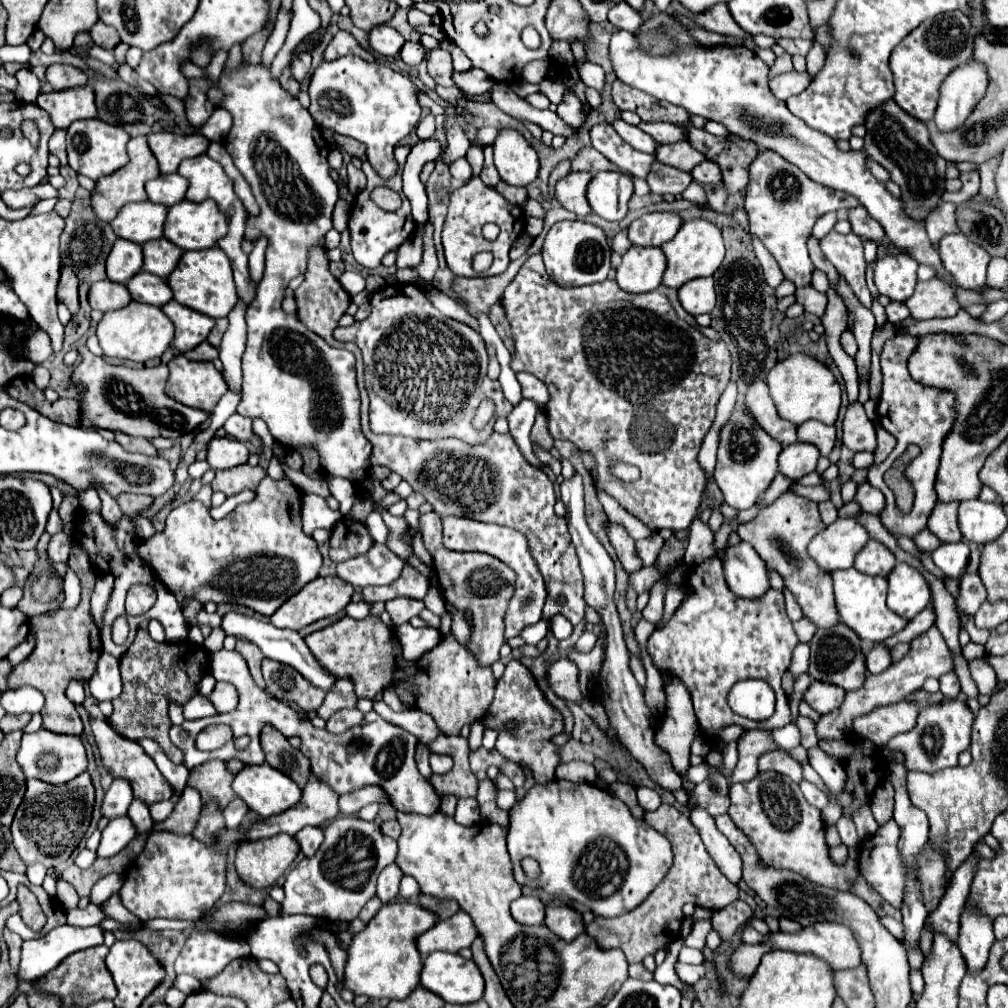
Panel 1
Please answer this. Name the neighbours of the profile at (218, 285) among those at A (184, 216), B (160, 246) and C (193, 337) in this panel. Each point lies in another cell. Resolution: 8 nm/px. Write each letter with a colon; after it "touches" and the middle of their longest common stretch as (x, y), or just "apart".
A: touches (200, 249)
B: touches (176, 265)
C: touches (193, 309)

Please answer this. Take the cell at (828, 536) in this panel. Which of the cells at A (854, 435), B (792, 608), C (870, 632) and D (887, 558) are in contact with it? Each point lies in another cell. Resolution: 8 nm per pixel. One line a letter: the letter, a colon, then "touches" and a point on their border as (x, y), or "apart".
A: apart
B: apart
C: touches (842, 569)
D: touches (859, 552)

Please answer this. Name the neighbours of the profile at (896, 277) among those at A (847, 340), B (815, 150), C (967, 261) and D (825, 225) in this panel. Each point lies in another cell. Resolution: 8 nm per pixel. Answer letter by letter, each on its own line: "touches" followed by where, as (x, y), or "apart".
A: apart
B: touches (911, 258)
C: apart
D: apart

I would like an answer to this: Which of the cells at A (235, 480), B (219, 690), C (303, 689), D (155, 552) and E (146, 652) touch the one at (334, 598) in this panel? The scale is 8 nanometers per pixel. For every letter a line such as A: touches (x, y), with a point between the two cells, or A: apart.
A: apart
B: apart
C: apart
D: touches (293, 595)
E: apart

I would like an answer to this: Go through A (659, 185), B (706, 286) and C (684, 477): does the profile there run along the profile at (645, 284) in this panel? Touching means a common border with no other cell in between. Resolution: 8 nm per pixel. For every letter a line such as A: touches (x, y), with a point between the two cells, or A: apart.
A: apart
B: apart
C: touches (633, 292)

